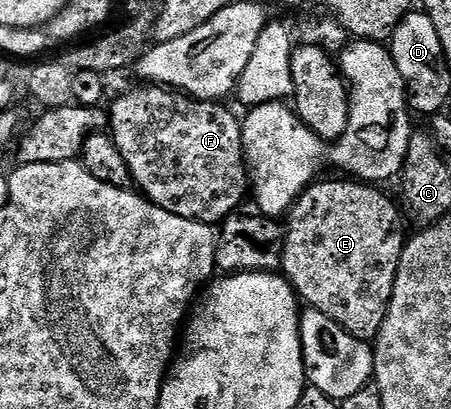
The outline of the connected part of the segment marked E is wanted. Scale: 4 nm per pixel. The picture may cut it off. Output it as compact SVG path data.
M352 178L340 179L344 180L321 179L309 184L287 213L282 272L307 307L328 315L358 339L372 342L386 318L394 294L394 282L406 243L406 220L401 205L397 201L395 204L386 193L379 192L376 189L379 187Z

